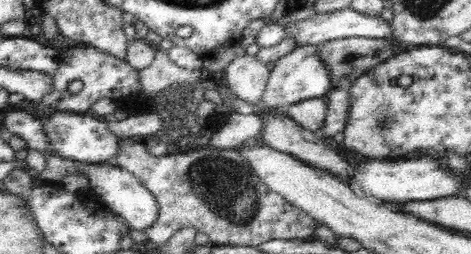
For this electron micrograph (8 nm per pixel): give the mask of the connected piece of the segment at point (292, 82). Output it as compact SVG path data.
M308 44L308 46L298 46L279 58L275 62L267 79L266 89L262 98L264 107L268 109L288 108L291 105L311 100L312 98L325 97L332 87L334 87L332 74L329 67L320 59L320 44Z

